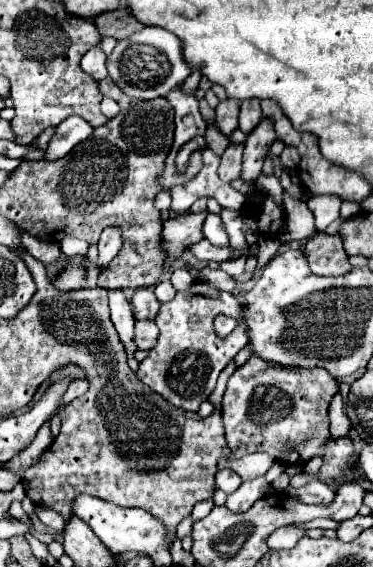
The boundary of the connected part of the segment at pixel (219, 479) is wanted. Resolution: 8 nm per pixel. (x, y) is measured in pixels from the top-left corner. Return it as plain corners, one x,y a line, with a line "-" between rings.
228,466
220,468
214,478
216,478
216,488
224,490
226,494
230,494
232,490
236,490
236,486
240,486
240,482
242,482
242,478
232,468
228,468

